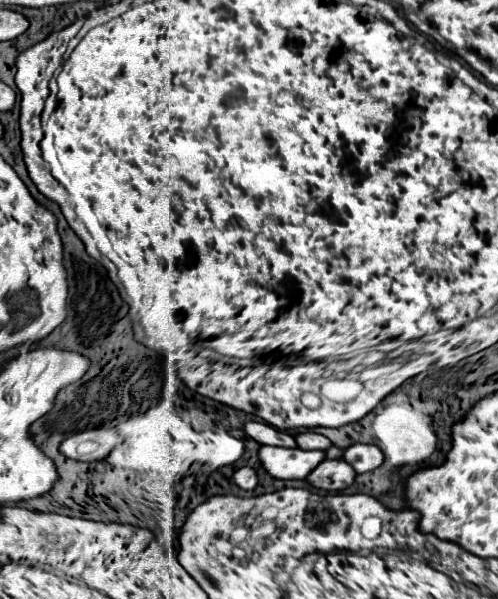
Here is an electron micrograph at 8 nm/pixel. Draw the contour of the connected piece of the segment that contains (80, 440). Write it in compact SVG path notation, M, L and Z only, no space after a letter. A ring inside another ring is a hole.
M90 429L78 433L78 437L68 437L60 445L60 451L68 459L76 461L100 461L104 459L122 437L116 433L116 429Z

